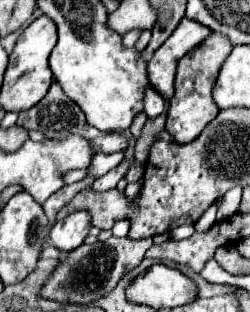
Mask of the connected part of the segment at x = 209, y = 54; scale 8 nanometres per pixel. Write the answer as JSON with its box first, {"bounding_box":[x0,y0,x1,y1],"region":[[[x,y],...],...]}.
{"bounding_box":[166,33,232,143],"region":[[[212,33],[204,43],[200,43],[180,59],[174,81],[174,97],[170,99],[166,117],[166,131],[176,143],[190,143],[218,115],[220,109],[212,103],[212,87],[216,81],[216,71],[220,69],[220,63],[230,55],[230,51],[232,45],[228,43],[228,39],[220,33]]]}

